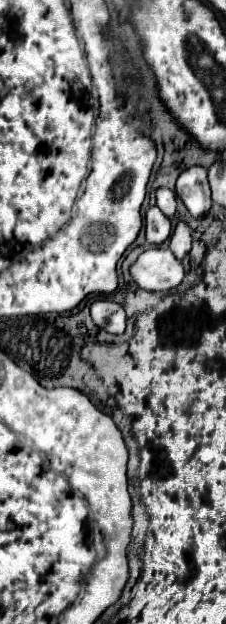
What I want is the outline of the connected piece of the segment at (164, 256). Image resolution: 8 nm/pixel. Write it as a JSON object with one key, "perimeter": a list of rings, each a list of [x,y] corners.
{"perimeter":[[[160,247],[146,249],[130,267],[130,273],[138,287],[146,291],[170,291],[184,279],[182,261],[170,249]]]}

